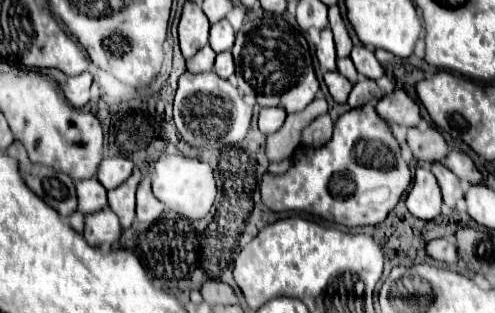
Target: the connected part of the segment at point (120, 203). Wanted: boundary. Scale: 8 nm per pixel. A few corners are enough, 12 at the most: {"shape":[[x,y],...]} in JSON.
{"shape":[[138,168],[116,190],[108,192],[108,206],[130,228],[136,218]]}

